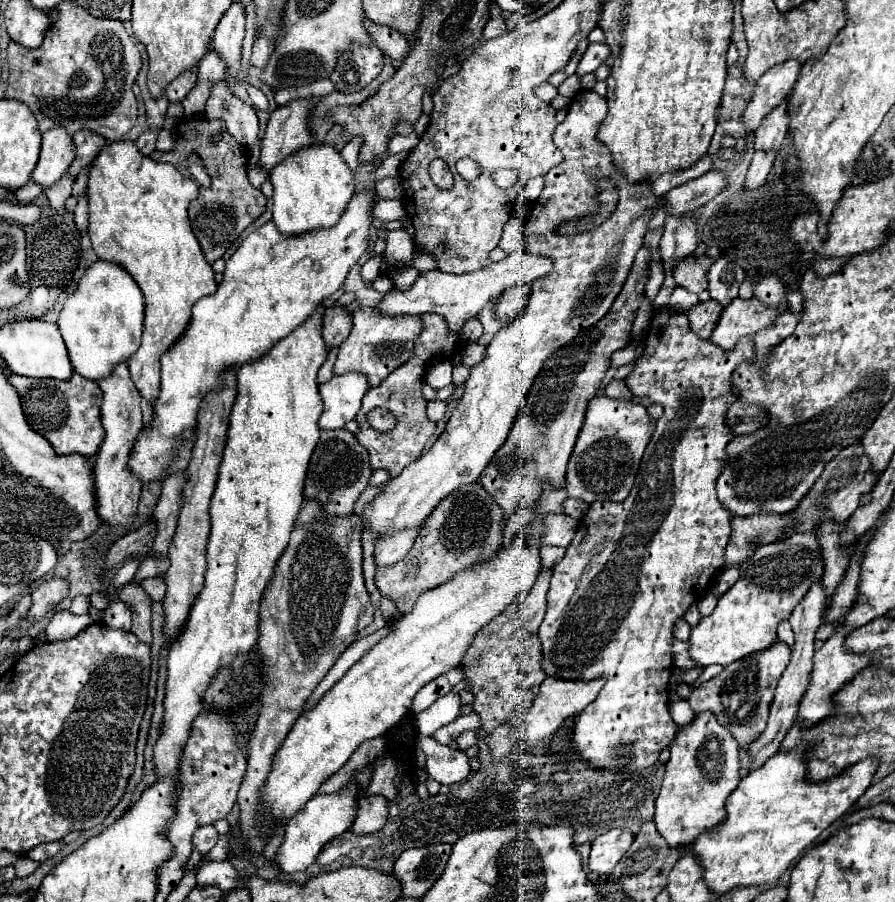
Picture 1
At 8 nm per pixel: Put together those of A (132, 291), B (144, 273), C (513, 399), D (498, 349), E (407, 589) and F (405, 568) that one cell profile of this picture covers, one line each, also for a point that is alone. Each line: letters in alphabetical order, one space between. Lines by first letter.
A
B
C D
E F

